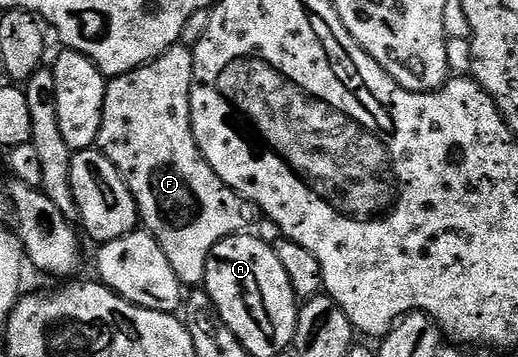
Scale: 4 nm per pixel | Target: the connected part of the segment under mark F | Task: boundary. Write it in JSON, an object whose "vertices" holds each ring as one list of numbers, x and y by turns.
{"vertices":[[181,44,171,46,169,50,163,52,158,58,153,58,148,64,144,64,140,68,136,68,127,74,121,74,115,78,109,79,106,83,106,95,104,96,104,112,102,113,102,123,100,124,100,132,96,143,97,149,101,150,104,156,108,156,108,160,112,160,112,164,117,168,118,175,121,176,128,184,128,188,132,192,132,196,138,205,138,217,141,225,145,227,149,233,154,235,159,244,164,248,164,256,168,256,168,264,172,264,172,272,176,272,176,276,182,282,183,287,198,288,206,281,206,265,208,264,208,256,212,252,212,248,216,244,220,244,220,240,231,238,233,234,241,234,251,229,257,218,260,218,260,211,257,206,246,201,242,195,235,192,231,186,225,186,220,180,220,176,216,176,216,172,206,162,206,157,198,150,198,145,194,139,194,129,190,123,190,89,192,88,192,76,194,75,194,56,191,47]]}

